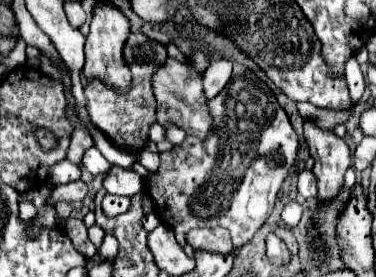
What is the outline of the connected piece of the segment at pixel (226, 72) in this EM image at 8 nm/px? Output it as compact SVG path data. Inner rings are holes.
M221 58L221 60L213 60L211 66L207 68L205 76L203 76L203 94L207 100L211 100L213 96L217 96L229 82L231 78L231 62Z

